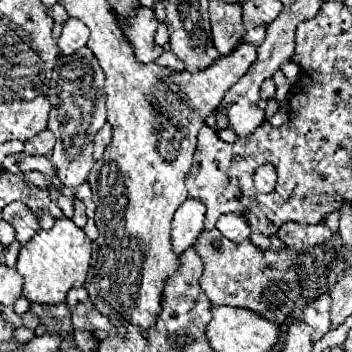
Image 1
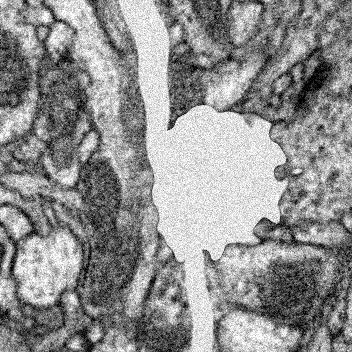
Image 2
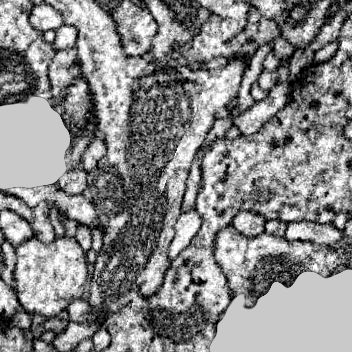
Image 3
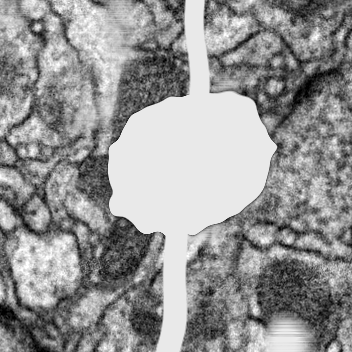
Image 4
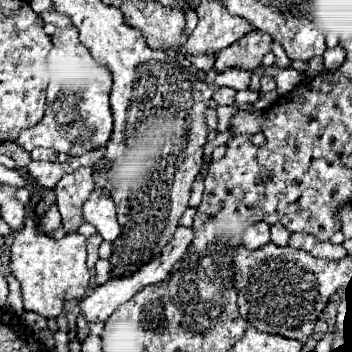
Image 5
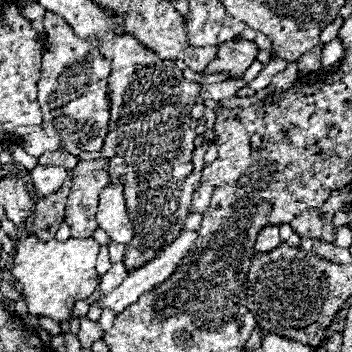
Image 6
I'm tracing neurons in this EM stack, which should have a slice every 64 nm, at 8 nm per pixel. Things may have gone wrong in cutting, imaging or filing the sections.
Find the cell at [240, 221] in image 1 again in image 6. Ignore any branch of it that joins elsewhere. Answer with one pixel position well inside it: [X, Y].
[270, 238]

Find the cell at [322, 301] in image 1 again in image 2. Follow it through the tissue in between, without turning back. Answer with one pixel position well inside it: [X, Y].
[337, 318]

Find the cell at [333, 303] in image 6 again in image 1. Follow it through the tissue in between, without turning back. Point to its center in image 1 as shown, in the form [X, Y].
[235, 274]

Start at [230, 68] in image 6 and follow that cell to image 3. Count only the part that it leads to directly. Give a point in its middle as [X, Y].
[259, 32]

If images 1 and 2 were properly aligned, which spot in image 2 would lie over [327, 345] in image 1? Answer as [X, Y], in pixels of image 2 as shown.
[344, 340]

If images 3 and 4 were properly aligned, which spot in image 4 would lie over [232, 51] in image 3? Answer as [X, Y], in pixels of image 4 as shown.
[237, 60]

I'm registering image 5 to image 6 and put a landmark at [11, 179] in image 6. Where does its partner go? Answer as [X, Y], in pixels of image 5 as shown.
[3, 177]

